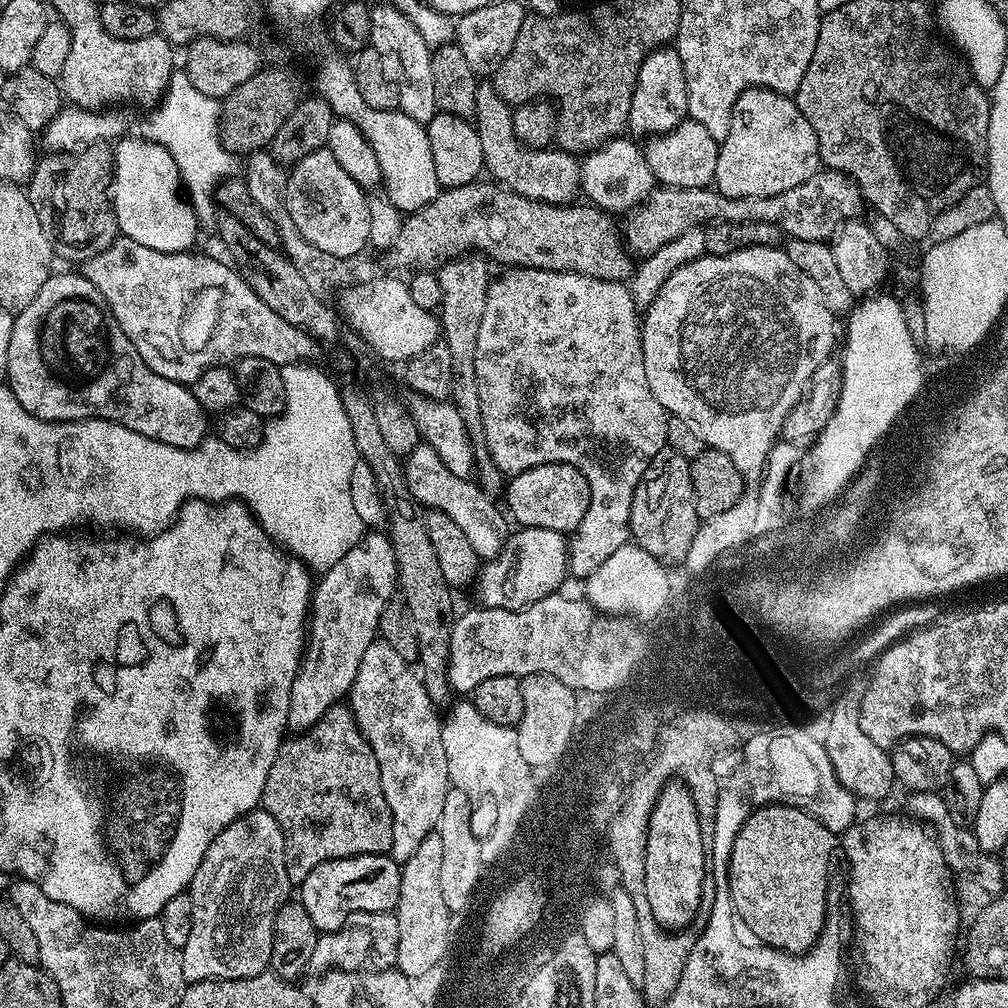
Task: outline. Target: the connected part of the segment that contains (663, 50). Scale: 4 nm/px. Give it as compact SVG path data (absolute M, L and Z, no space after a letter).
M658 47L644 59L638 70L634 98L630 102L627 131L636 138L651 138L674 130L686 119L689 119L688 91L686 74L682 70L682 58L675 47Z

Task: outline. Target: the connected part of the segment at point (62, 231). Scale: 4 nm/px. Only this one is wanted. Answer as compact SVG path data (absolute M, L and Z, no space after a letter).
M107 143L91 144L89 148L81 148L78 152L54 152L37 159L36 169L31 180L27 181L26 191L34 211L38 213L38 222L48 231L48 239L52 242L55 255L64 260L83 262L102 254L118 239L116 215L112 209L112 170L114 152Z

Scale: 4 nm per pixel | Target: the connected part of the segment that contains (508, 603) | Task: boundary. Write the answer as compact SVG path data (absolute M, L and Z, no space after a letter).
M517 527L504 543L504 549L479 569L474 589L485 608L501 608L517 612L542 598L553 595L563 582L568 570L569 537L563 532L541 528Z

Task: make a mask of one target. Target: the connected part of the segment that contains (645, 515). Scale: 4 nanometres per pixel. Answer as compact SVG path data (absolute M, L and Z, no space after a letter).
M666 446L654 454L634 490L634 502L630 506L631 539L642 550L646 550L646 554L654 554L654 558L664 565L680 566L701 523L694 506L692 465L685 456Z

